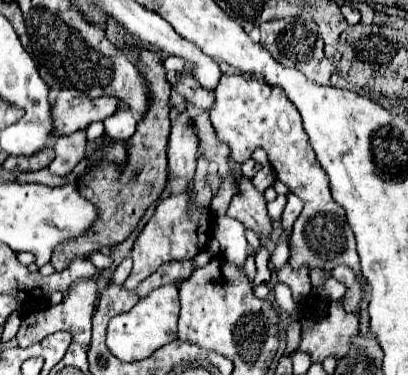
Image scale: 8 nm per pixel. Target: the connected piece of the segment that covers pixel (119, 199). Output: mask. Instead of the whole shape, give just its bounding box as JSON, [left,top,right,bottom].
[51,50,171,272]

